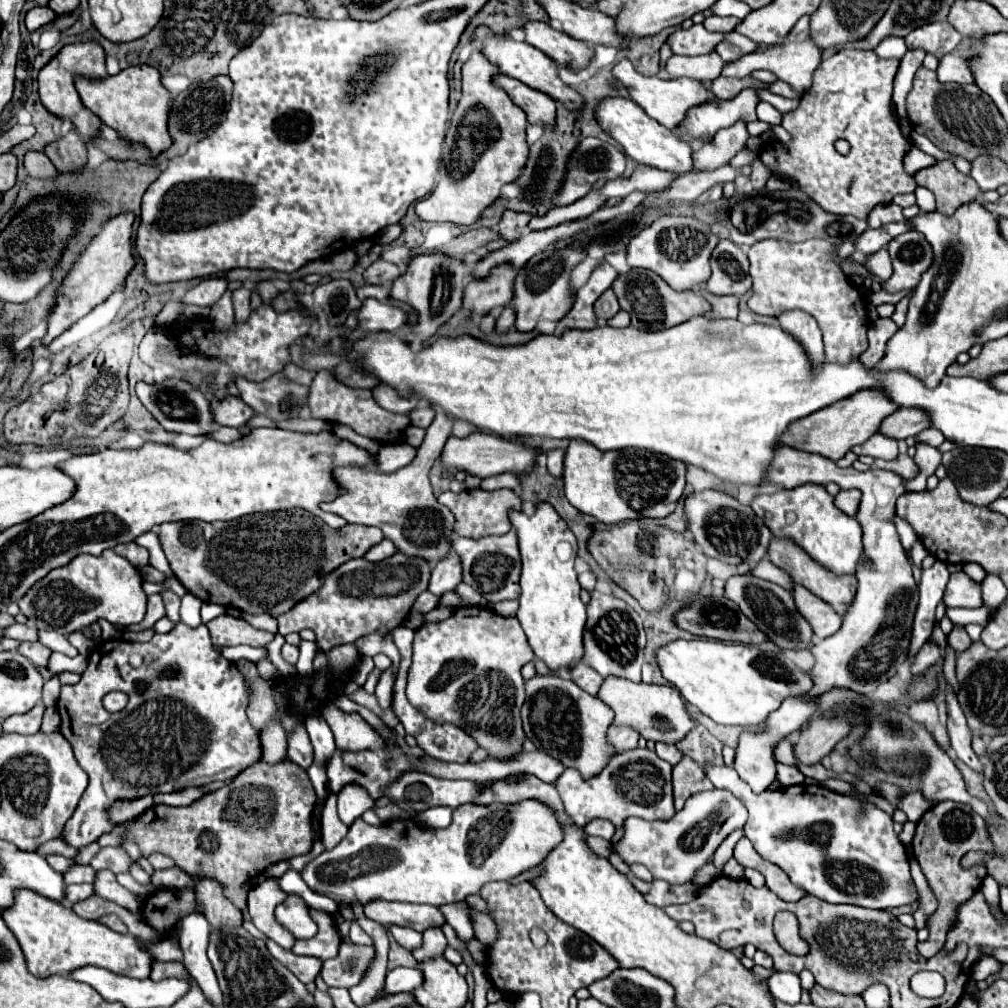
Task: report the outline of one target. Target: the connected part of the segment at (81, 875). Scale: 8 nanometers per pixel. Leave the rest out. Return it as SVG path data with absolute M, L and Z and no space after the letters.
M74 865L64 873L64 883L92 883L94 879L94 869L90 865Z

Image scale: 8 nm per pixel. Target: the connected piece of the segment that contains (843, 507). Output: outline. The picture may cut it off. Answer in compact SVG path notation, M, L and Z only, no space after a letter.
M848 489L848 491L840 491L840 493L834 497L836 507L838 507L840 511L844 511L846 515L850 515L850 517L854 517L856 511L858 511L858 507L854 507L854 505L860 501L860 493L858 493L858 495L856 495L856 493L858 493L858 491Z

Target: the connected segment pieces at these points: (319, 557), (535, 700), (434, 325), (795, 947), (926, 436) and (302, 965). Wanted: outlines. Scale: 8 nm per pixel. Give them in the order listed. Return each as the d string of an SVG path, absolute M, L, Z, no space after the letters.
M292 509L292 511L278 511L278 513L260 513L260 515L244 515L240 519L234 519L232 523L204 523L204 521L188 521L188 523L162 523L160 529L158 529L158 535L160 535L160 541L162 541L162 547L164 547L164 553L166 553L166 559L170 563L170 569L174 571L174 575L178 577L178 581L192 593L196 595L198 599L202 601L208 601L208 603L220 603L220 605L232 605L232 607L238 607L246 613L270 613L274 617L278 617L280 613L286 613L288 609L292 609L300 599L304 599L306 595L314 593L318 587L320 587L320 579L322 575L330 573L332 569L336 569L338 565L354 559L354 557L364 557L364 553L380 543L384 539L382 531L378 527L366 527L366 525L346 525L342 529L332 529L328 527L322 519L316 521L316 517L304 509Z
M526 663L522 667L522 675L524 679L528 679L526 701L522 707L526 737L540 751L560 759L564 767L578 769L584 779L600 773L602 767L606 767L608 759L614 755L614 749L606 745L606 731L612 725L614 711L598 697L588 695L580 687L570 687L570 681L560 679L558 675L536 677L532 663Z
M440 251L416 255L410 259L406 271L394 281L394 287L390 293L394 299L406 301L408 305L412 305L418 311L418 327L406 337L406 341L410 341L410 343L414 339L426 341L428 337L432 337L438 331L438 327L442 323L446 323L456 313L456 309L462 305L466 277L470 277L468 265L462 259L456 259L456 257L440 253Z
M788 911L776 913L774 935L776 935L776 941L789 953L802 956L810 950L808 943L802 941L796 915L792 915Z
M928 427L924 429L920 435L916 435L916 441L924 441L928 445L934 445L934 447L940 447L944 443L944 435L940 435L940 431L936 431L934 427Z
M266 941L266 947L268 947L270 955L274 959L278 959L284 967L288 967L304 985L312 983L316 979L316 975L320 973L318 969L322 967L323 962L316 957L294 955L292 951L282 949L274 941Z

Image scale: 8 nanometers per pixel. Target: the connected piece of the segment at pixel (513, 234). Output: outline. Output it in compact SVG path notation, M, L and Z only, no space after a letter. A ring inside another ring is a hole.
M506 209L506 211L502 213L500 223L498 223L498 227L500 227L498 233L500 233L504 239L508 239L508 241L516 241L516 239L522 235L524 227L530 223L530 219L532 219L532 217L528 217L526 213L516 213L516 211Z

